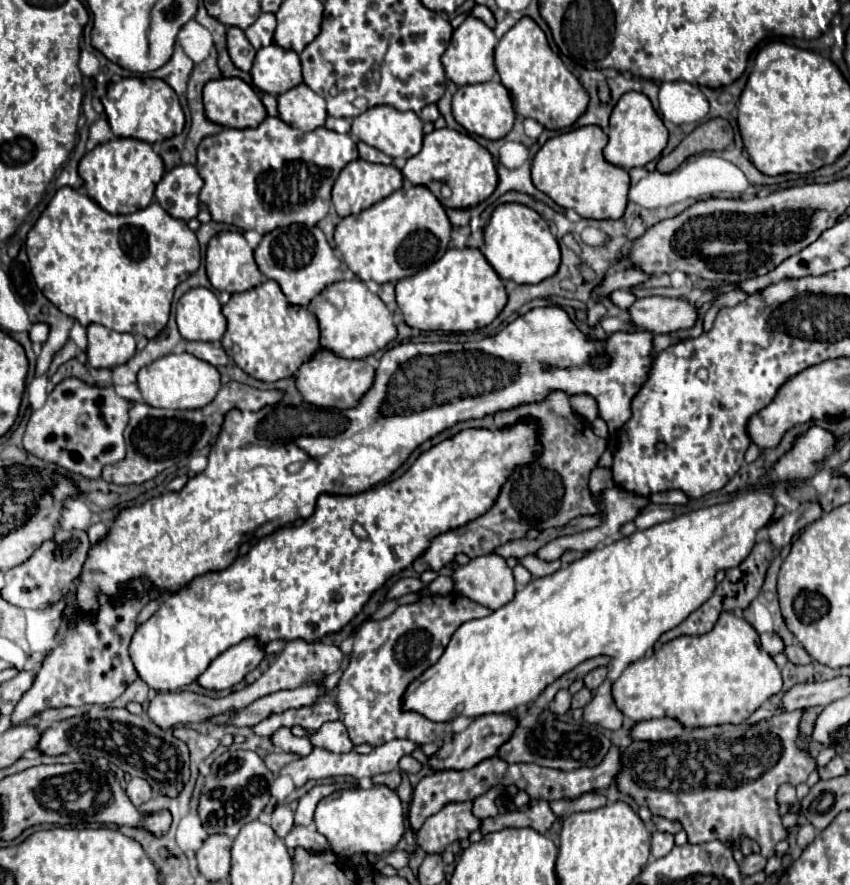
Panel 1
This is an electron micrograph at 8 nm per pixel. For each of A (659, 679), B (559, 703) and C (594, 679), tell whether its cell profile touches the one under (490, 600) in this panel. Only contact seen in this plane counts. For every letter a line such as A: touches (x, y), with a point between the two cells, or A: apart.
A: apart
B: apart
C: apart

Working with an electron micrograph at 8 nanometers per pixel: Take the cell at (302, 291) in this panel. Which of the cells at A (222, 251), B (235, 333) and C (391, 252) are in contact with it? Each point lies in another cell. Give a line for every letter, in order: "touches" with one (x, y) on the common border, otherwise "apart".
A: touches (257, 265)
B: touches (285, 295)
C: touches (338, 256)

